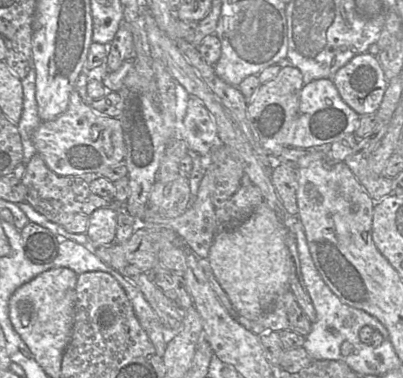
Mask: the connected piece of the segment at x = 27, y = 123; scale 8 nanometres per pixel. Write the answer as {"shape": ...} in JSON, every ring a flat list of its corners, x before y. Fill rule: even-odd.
{"shape":[[30,67,29,73,21,81,23,89,23,110,17,127,23,145,23,163,26,164,37,153,32,141,32,134,41,123,36,102,36,73,34,67]]}

